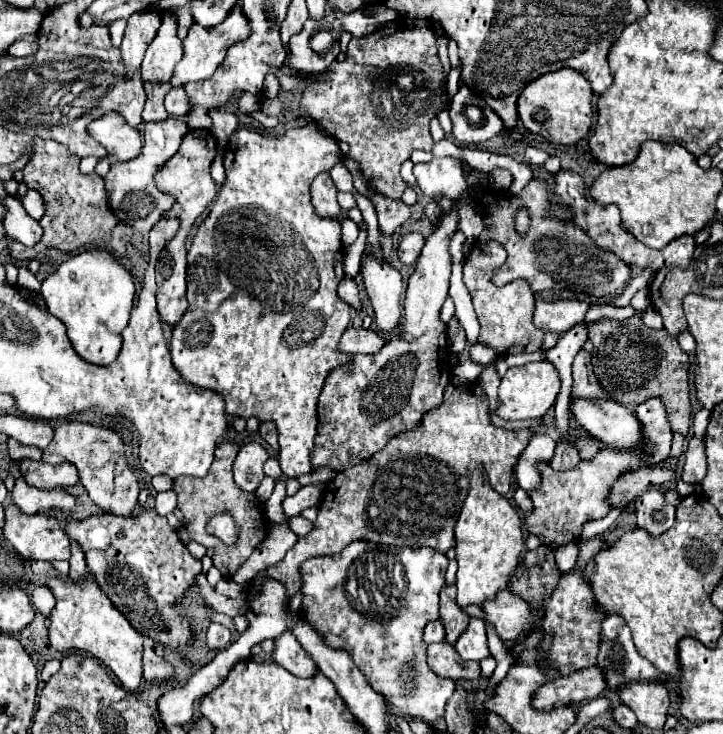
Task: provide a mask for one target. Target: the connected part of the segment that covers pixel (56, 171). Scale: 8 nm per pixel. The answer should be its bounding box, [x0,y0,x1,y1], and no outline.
[8,140,132,260]

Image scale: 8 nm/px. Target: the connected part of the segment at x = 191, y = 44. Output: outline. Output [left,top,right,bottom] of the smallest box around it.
[170,6,250,88]

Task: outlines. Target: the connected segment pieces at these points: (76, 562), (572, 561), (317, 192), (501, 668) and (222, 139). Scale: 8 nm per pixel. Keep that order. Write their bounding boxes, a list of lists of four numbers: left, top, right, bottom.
[[70,540,86,582],[555,544,579,572],[310,172,342,218],[488,630,514,693],[212,109,238,155]]

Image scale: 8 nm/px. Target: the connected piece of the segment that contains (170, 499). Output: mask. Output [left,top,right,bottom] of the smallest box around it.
[156,490,176,516]

